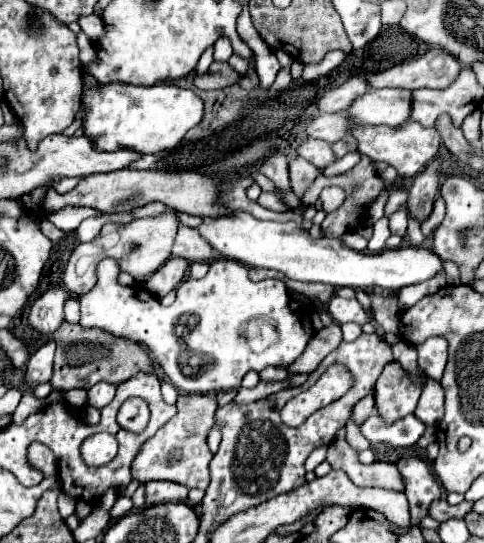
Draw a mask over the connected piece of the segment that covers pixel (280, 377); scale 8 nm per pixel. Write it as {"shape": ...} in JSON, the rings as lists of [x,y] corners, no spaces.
{"shape":[[[270,366],[270,370],[262,370],[262,374],[260,374],[262,382],[284,382],[286,378],[288,378],[288,370],[278,370],[272,366]]]}

